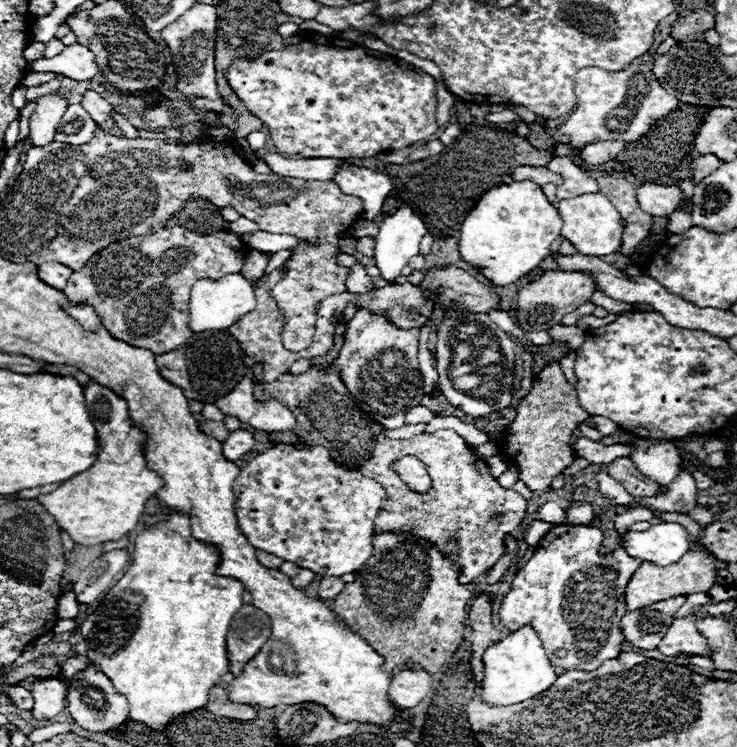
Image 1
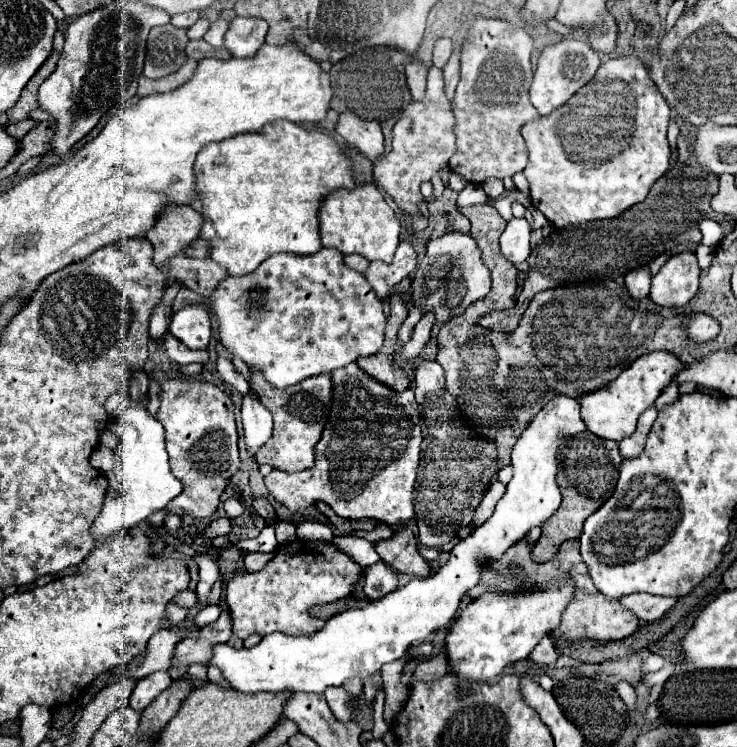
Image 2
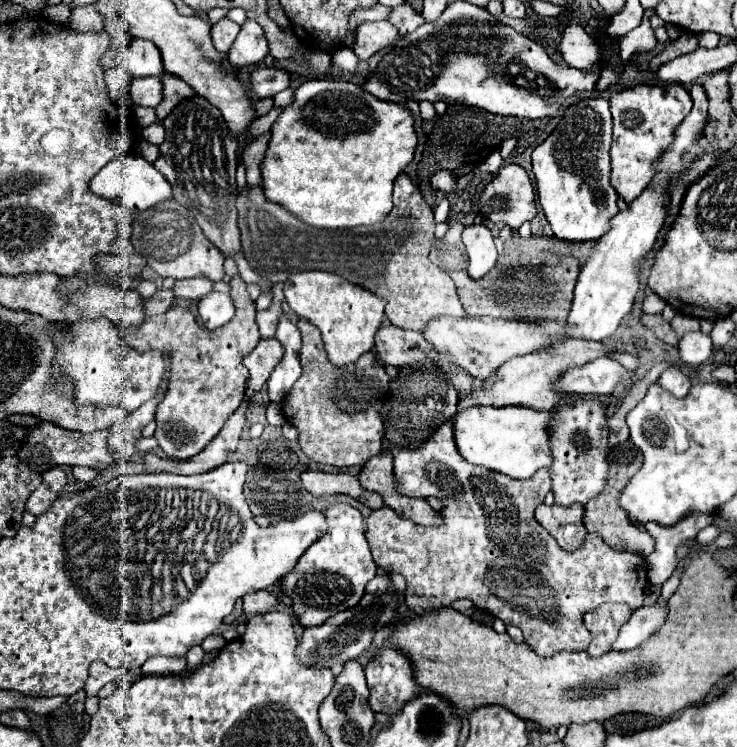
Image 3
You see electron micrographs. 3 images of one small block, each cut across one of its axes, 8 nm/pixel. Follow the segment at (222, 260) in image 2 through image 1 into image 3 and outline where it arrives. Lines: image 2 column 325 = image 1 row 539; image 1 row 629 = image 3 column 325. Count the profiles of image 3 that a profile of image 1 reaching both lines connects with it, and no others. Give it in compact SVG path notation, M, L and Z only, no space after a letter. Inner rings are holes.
M308 80L300 88L296 88L292 104L288 104L280 112L276 122L272 124L268 150L264 154L264 160L260 162L262 190L264 190L264 196L268 200L272 200L274 204L286 208L298 220L302 220L302 222L306 222L310 226L316 226L316 228L340 230L340 228L354 228L354 226L360 226L360 224L376 224L376 222L384 220L388 216L388 212L392 210L392 186L394 186L394 180L412 162L414 150L416 150L416 132L414 132L414 116L410 114L410 110L406 110L406 108L402 108L400 104L394 104L394 102L378 100L376 96L372 96L370 92L360 88L358 84L352 84L352 82L346 82L346 80Z

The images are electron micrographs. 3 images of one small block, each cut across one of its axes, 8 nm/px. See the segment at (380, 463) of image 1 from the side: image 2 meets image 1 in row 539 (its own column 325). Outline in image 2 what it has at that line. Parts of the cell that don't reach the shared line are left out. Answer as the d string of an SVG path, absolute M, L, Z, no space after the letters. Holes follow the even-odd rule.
M356 362L332 372L332 408L324 426L322 438L316 444L316 462L302 472L272 470L264 484L274 500L290 512L304 512L316 502L326 502L338 516L348 520L378 520L390 526L404 524L414 518L414 486L422 452L422 426L420 412L414 400L414 390L406 388L396 392L386 388L376 378L368 376Z

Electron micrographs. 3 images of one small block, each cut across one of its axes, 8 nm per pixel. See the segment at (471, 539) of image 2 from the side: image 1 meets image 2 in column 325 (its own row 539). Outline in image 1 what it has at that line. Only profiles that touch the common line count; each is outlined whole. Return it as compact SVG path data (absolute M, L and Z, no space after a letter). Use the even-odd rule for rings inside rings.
M660 522L644 532L626 534L626 550L632 558L668 566L690 550L690 534L676 522Z

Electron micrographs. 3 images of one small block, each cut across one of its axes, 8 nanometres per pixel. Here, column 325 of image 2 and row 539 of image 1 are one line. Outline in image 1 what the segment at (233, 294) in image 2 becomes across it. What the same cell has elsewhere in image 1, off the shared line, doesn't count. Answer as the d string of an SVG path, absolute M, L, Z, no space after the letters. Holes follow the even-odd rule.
M278 444L274 448L268 448L262 454L258 454L256 458L252 458L248 462L248 466L244 466L240 472L242 474L234 482L234 498L236 498L234 500L234 510L236 510L236 518L238 518L240 530L246 534L248 542L256 550L264 550L264 552L270 552L274 556L280 556L280 558L284 558L288 562L294 562L294 564L298 564L302 568L308 568L308 570L312 570L314 574L320 574L320 576L342 576L342 574L348 574L348 572L356 572L372 556L372 550L374 550L374 546L372 546L374 518L380 512L380 506L382 506L382 500L384 500L386 490L380 488L380 482L362 476L358 470L348 470L346 466L338 466L334 462L332 454L324 446L298 448L298 446L292 446L292 444Z

